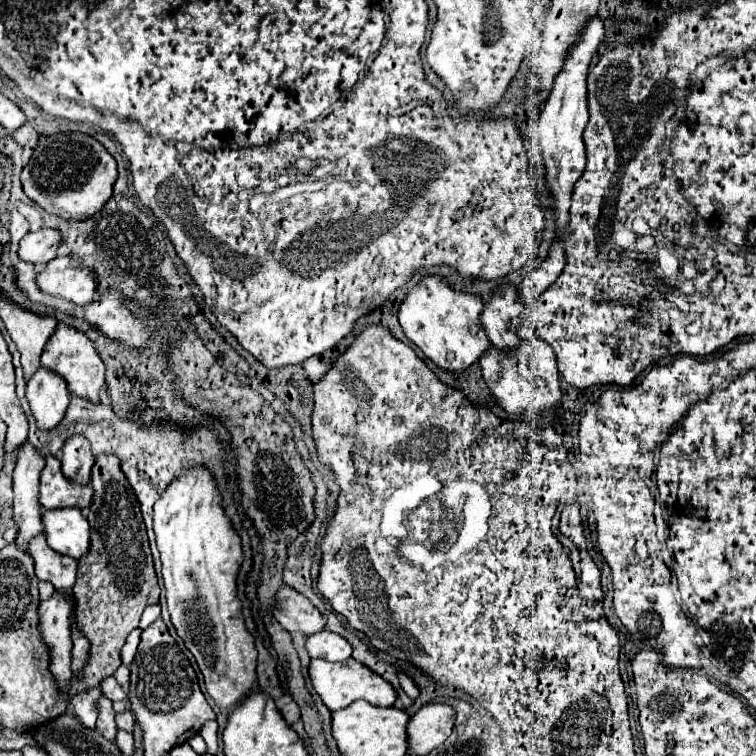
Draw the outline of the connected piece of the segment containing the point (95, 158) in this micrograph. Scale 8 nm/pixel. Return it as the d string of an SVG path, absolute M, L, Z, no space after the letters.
M58 132L40 136L30 162L22 170L24 194L48 214L66 220L86 220L96 214L112 194L116 162L106 148L82 132Z

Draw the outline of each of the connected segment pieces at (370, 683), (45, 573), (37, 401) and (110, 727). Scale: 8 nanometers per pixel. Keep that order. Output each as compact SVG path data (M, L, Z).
M352 658L338 662L338 664L326 662L326 660L310 660L308 672L310 672L310 682L312 682L316 694L322 698L322 702L326 704L328 710L340 710L346 704L352 704L354 700L366 700L380 708L394 706L394 702L396 702L394 688L382 676L378 676L368 666L364 666Z
M44 534L34 538L34 542L30 542L30 556L36 562L36 576L40 580L50 582L56 592L66 596L72 602L72 610L74 610L76 604L74 604L72 588L74 588L74 580L76 580L78 562L70 556L62 556L58 552L50 550Z
M42 368L38 374L34 374L34 378L30 378L30 384L26 386L26 398L36 418L36 426L46 432L54 430L62 422L70 404L66 382L62 382L58 374L50 374Z
M106 696L98 698L98 722L96 722L96 728L110 742L116 742L116 732L118 732L118 726L114 722L114 716L116 716L116 712L112 708L112 702Z

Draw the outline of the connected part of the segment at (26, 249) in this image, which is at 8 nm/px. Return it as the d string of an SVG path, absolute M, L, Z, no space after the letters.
M42 228L38 232L28 232L18 246L18 256L30 264L48 264L60 246L60 234L52 228Z

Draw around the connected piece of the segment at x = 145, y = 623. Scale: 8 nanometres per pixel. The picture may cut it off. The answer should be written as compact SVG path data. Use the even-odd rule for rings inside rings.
M148 606L142 614L142 620L140 620L140 628L148 628L152 622L156 622L160 618L160 606Z

